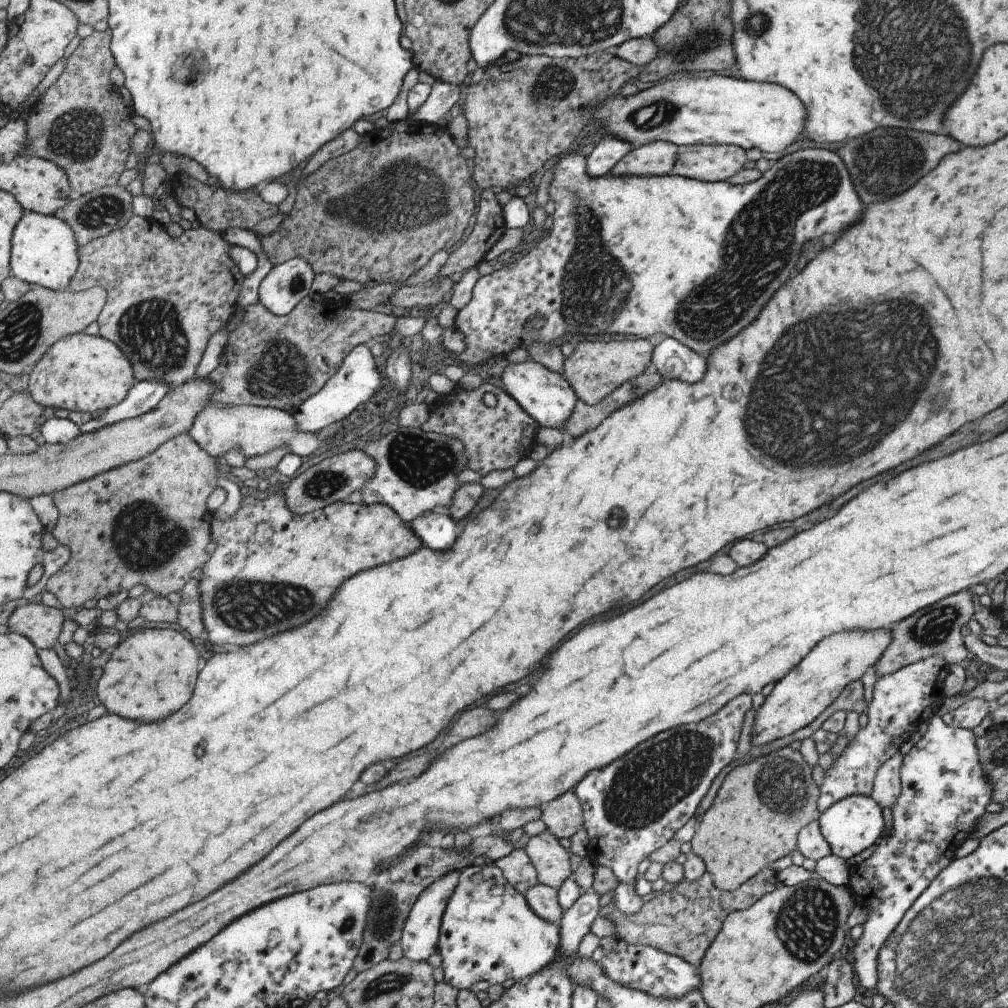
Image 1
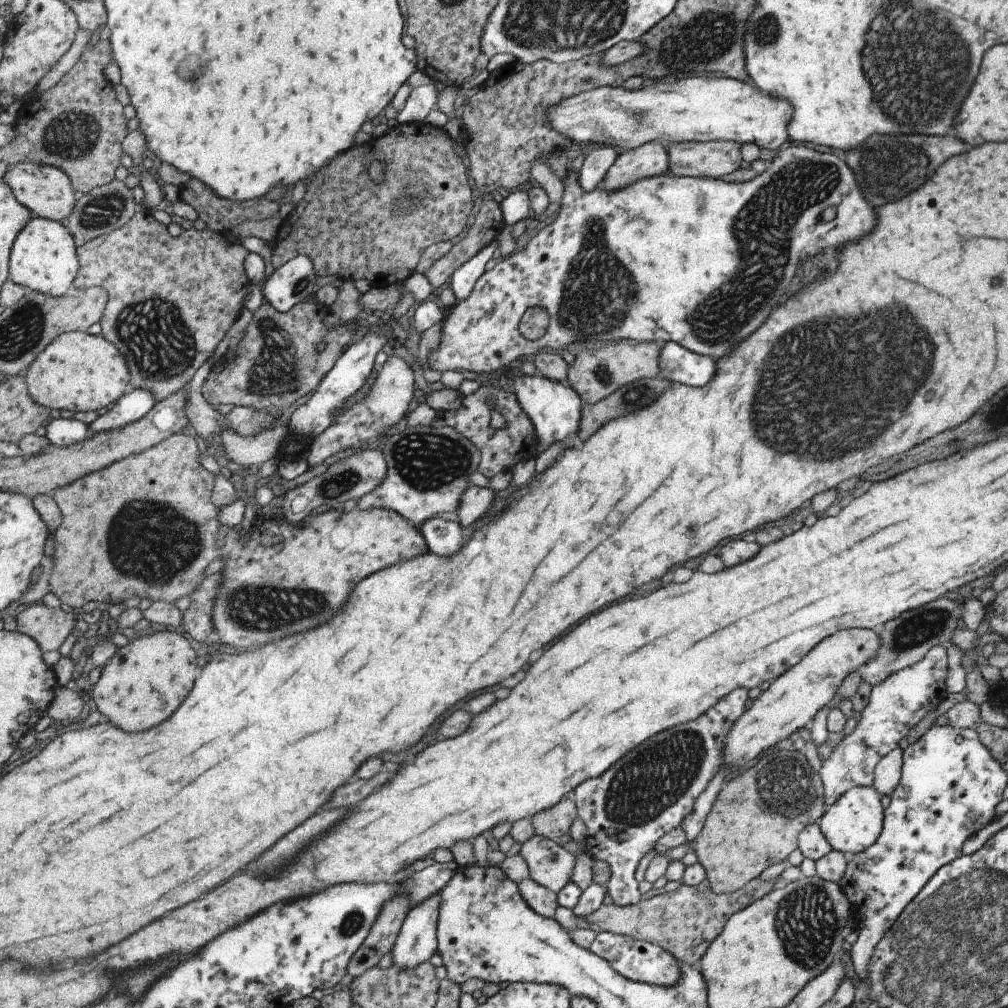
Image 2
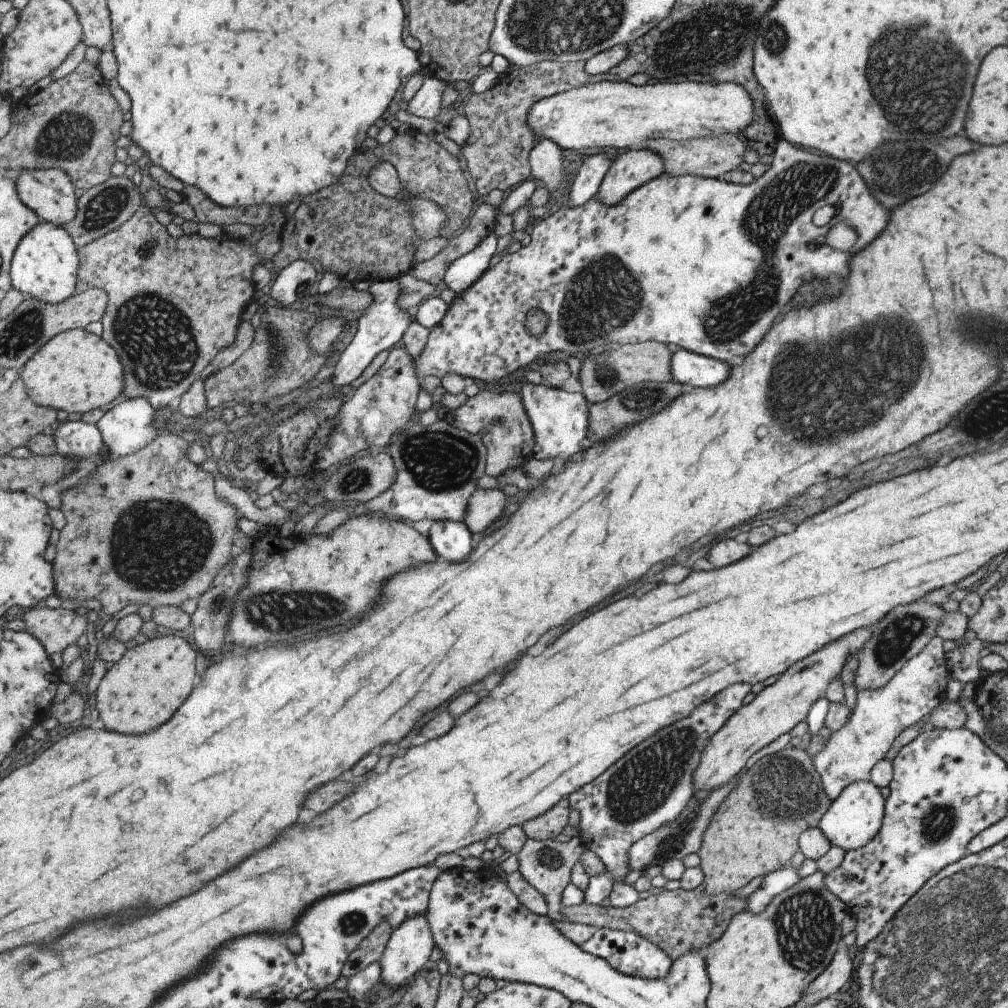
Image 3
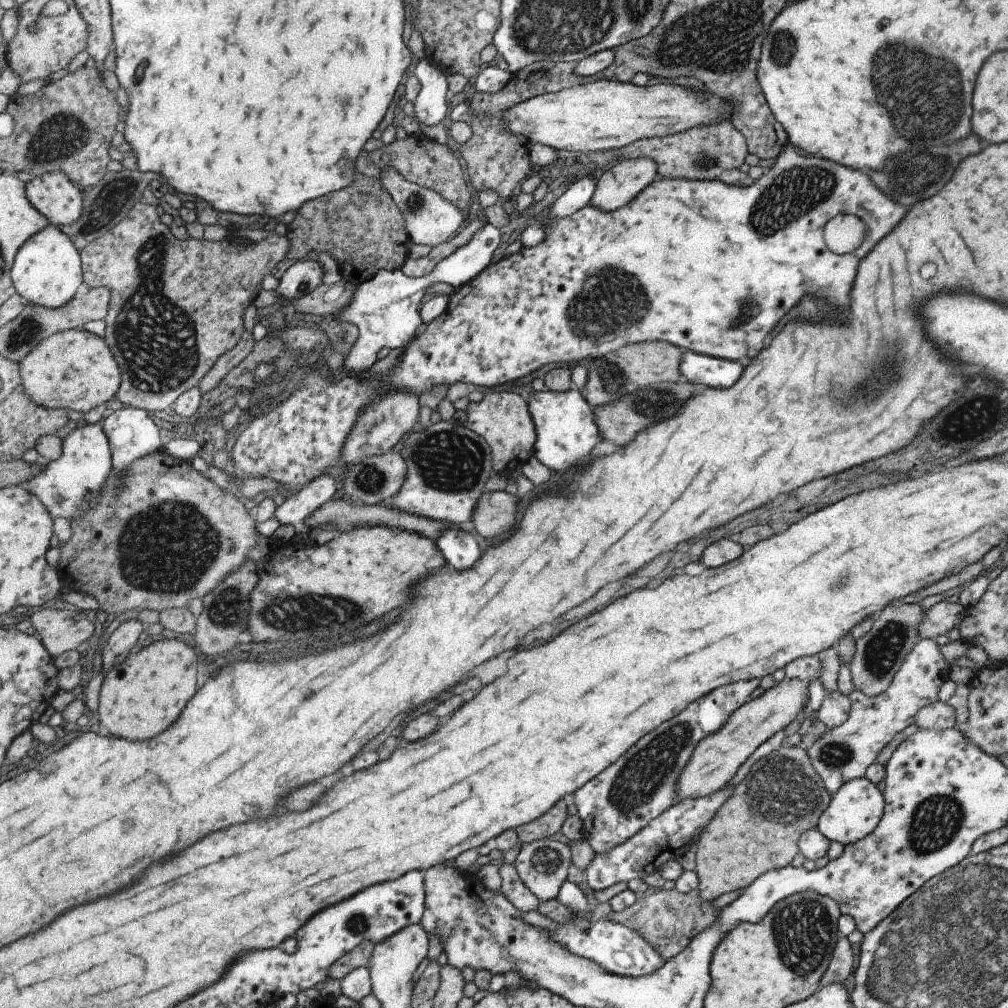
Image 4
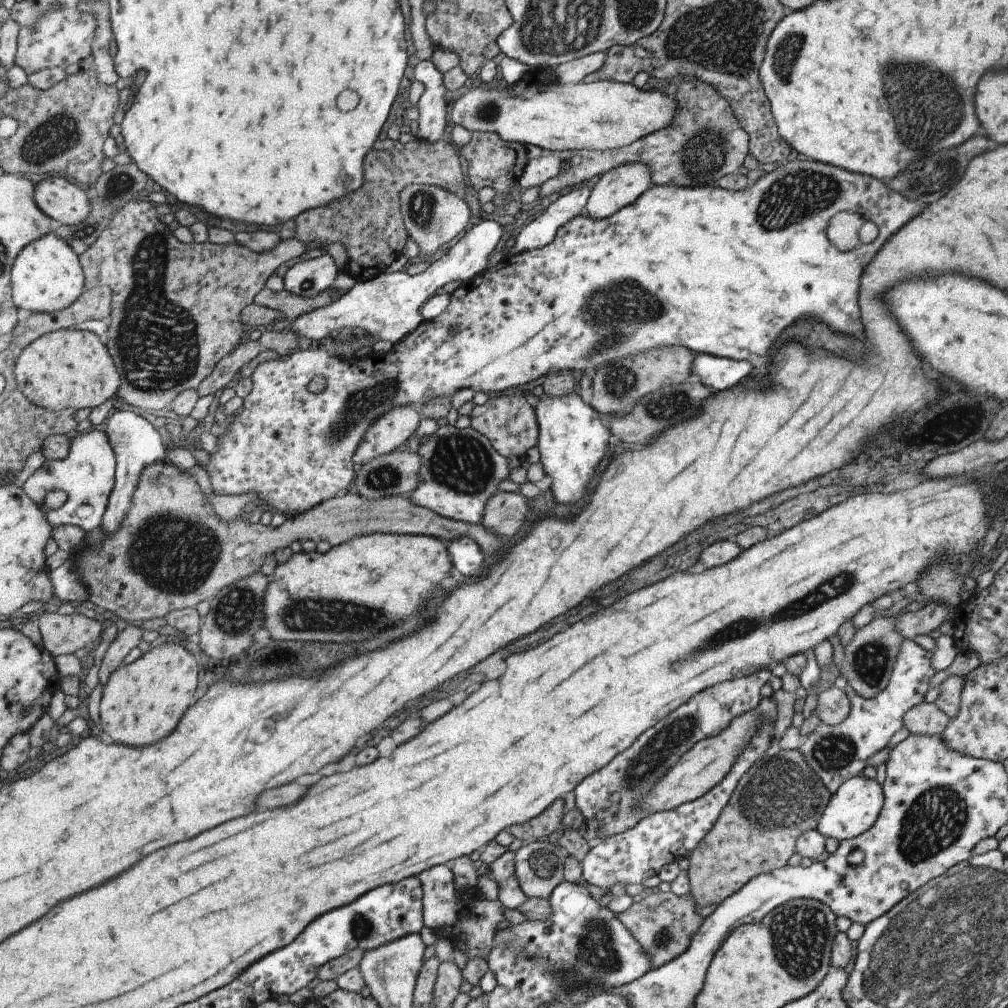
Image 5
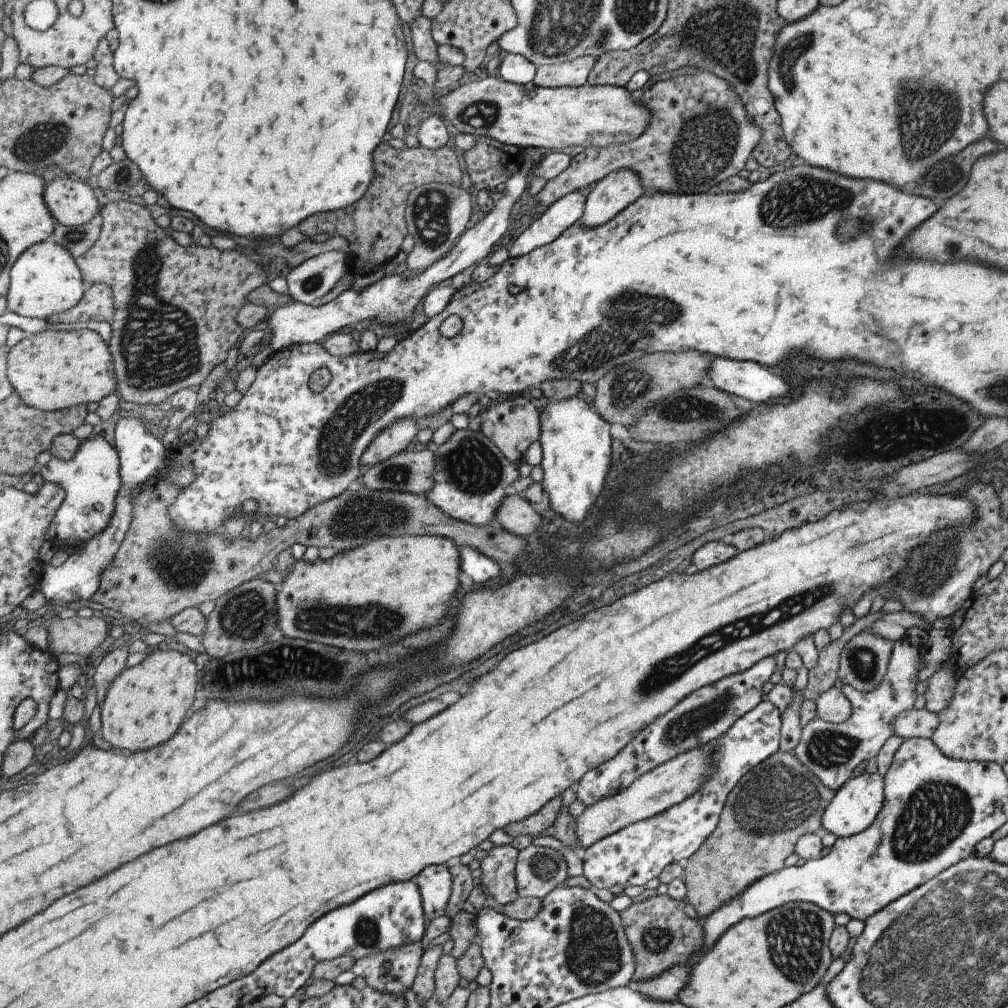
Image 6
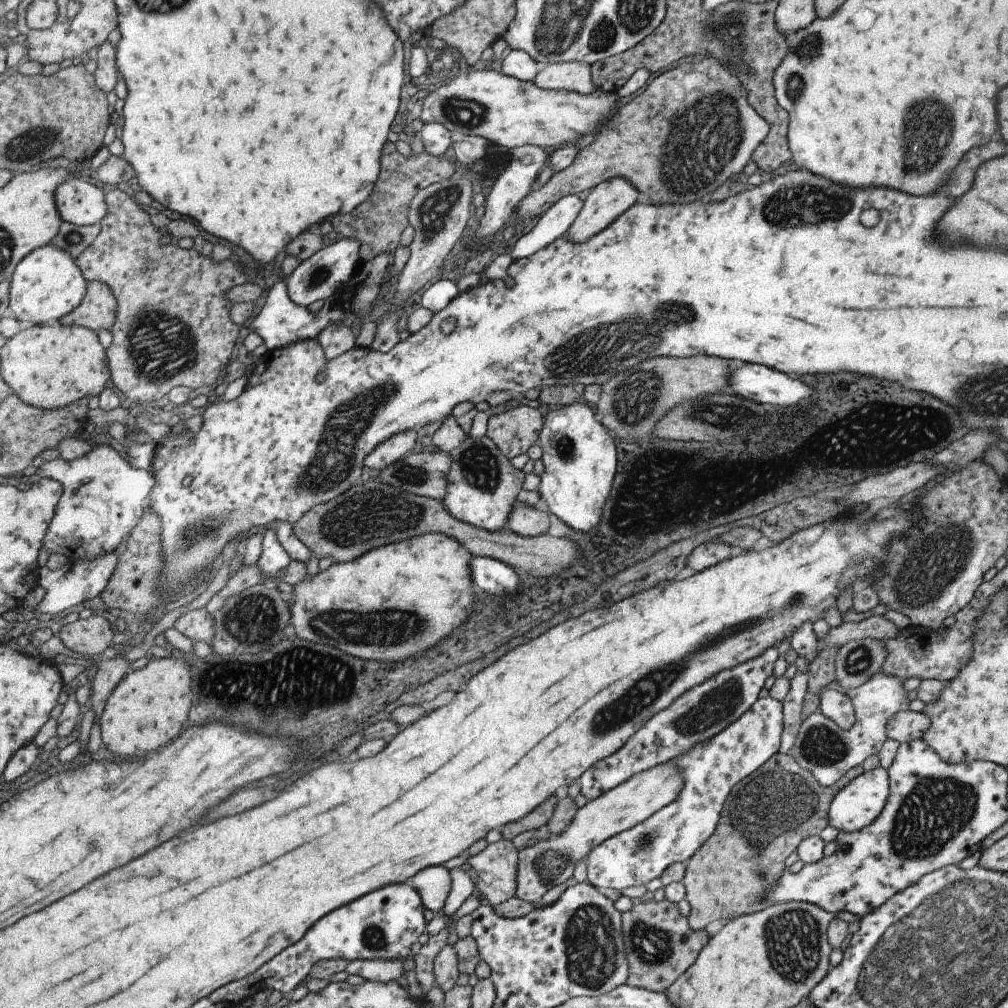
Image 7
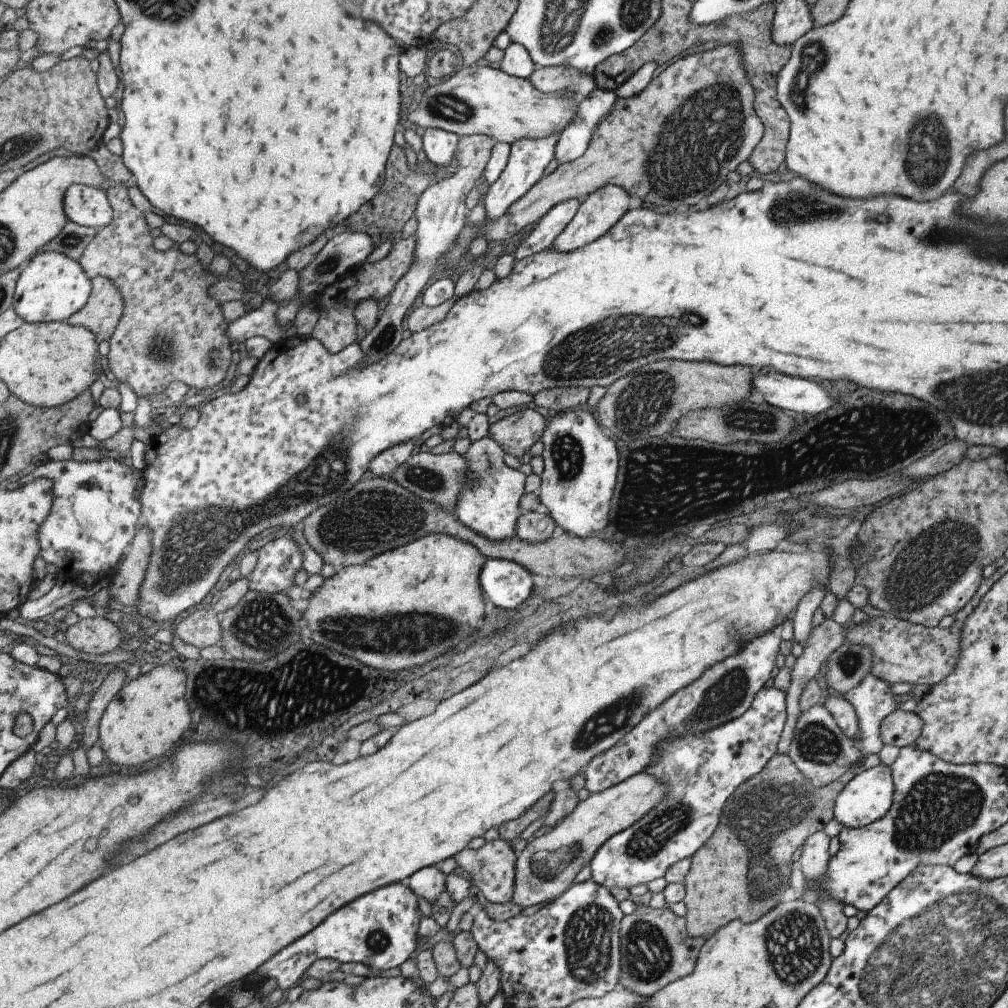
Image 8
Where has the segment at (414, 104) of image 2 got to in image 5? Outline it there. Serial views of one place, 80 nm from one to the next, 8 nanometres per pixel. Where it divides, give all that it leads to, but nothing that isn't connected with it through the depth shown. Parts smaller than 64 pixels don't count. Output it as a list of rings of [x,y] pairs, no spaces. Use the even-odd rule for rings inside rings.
[[[431,60],[416,62],[411,77],[424,85],[424,93],[418,102],[420,129],[417,137],[429,142],[447,138],[445,124],[450,105],[447,103],[448,88],[444,73],[437,70]]]

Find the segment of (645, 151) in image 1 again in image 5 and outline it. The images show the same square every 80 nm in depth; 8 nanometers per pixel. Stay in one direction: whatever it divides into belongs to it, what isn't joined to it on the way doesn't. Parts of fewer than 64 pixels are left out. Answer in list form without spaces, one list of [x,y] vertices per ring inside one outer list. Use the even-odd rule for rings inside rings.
[[[625,163],[610,168],[596,178],[595,184],[590,184],[590,193],[583,212],[591,218],[604,219],[635,201],[642,192],[647,190],[647,186],[649,186],[649,167],[643,163]]]

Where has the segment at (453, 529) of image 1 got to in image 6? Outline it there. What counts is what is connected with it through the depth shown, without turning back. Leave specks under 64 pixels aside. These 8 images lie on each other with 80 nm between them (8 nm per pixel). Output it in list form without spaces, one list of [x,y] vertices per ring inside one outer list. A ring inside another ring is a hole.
[[[471,545],[462,546],[459,550],[463,552],[463,572],[467,572],[477,584],[487,584],[493,578],[499,578],[501,565],[497,561]]]

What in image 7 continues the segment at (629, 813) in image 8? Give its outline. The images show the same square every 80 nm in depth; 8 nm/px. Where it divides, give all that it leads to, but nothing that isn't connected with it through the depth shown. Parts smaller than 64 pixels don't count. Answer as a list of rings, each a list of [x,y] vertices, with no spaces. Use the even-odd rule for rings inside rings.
[[[674,760],[638,772],[618,784],[615,788],[604,792],[586,802],[576,810],[573,820],[558,837],[551,837],[534,846],[525,847],[520,852],[518,862],[519,883],[517,897],[538,902],[553,886],[563,884],[572,876],[572,870],[579,859],[585,858],[590,850],[601,844],[606,838],[627,830],[648,816],[667,806],[682,791],[683,781],[680,768]]]

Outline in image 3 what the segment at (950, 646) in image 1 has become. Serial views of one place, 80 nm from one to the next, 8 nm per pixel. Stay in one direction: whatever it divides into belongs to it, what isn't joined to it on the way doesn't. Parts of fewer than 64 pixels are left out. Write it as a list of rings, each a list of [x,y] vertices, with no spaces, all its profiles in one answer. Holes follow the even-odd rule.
[[[915,601],[914,603],[894,608],[878,623],[871,626],[871,636],[857,653],[857,668],[854,676],[854,686],[858,690],[878,689],[903,668],[903,665],[919,654],[925,645],[936,636],[936,630],[944,616],[944,610],[933,602]]]

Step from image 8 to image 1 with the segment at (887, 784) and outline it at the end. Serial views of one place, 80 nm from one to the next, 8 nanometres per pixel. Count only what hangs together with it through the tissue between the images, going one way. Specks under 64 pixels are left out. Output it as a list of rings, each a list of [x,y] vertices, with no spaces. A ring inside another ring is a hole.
[[[851,795],[842,798],[826,808],[818,816],[817,822],[820,833],[827,841],[830,854],[846,862],[851,862],[868,852],[883,830],[881,808],[870,796]]]

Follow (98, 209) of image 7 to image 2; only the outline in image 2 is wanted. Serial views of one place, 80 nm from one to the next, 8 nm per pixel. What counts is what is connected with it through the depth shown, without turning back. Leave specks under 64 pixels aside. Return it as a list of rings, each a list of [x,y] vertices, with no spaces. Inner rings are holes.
[[[23,161],[7,169],[2,179],[12,188],[19,202],[30,208],[35,216],[62,222],[69,218],[77,203],[76,190],[72,178],[63,169],[33,161]]]

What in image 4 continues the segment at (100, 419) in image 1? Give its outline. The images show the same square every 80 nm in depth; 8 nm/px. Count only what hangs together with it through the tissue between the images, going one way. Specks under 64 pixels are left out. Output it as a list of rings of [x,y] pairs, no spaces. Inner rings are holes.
[[[115,404],[111,412],[103,419],[101,428],[103,428],[103,432],[109,440],[109,450],[111,450],[111,456],[113,456],[112,469],[119,472],[119,478],[124,475],[124,472],[134,460],[163,450],[159,426],[151,420],[149,411],[141,407]]]

